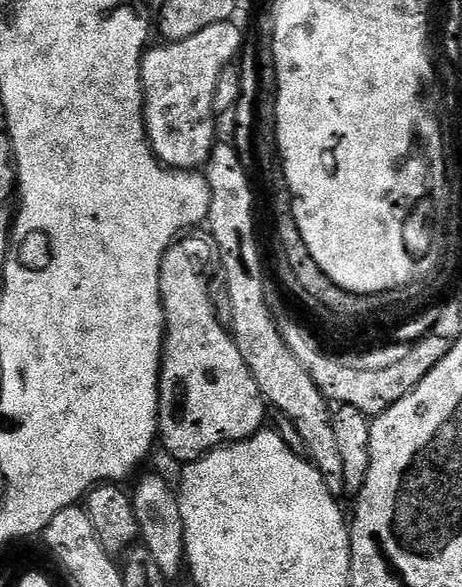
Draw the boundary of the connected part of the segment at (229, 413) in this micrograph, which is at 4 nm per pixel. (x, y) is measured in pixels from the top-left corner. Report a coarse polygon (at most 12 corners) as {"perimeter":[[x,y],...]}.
{"perimeter":[[210,237],[161,264],[157,435],[179,464],[264,429]]}

